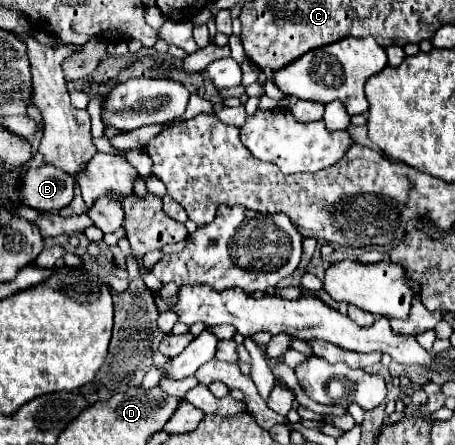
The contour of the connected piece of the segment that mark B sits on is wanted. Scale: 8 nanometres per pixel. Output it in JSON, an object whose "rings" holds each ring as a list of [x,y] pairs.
{"rings":[[[43,165],[43,167],[29,167],[23,173],[21,185],[19,185],[19,197],[23,201],[23,205],[33,207],[37,211],[59,211],[65,205],[71,203],[73,199],[73,177],[67,177],[67,173],[63,173],[63,169],[55,169],[53,165]]]}

